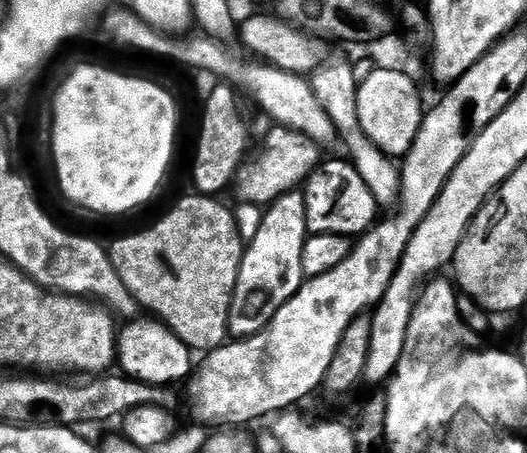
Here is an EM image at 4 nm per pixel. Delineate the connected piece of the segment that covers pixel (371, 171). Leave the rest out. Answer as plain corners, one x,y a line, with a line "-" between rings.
326,63
311,77
315,99
320,103
322,111
330,117
336,129
338,142
343,143
348,153
346,156
363,175
363,183
367,183
371,195
375,195
378,206
396,206
401,196
401,174
398,166
381,149
375,147
362,130
358,117
358,84
357,75
343,63

